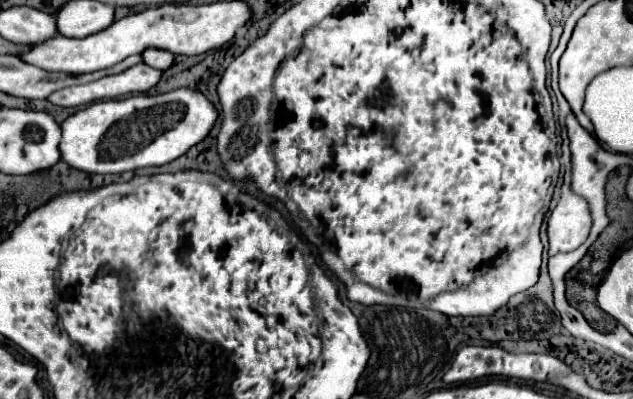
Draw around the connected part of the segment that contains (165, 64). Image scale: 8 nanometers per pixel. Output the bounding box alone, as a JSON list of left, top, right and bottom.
[142,49,174,71]

